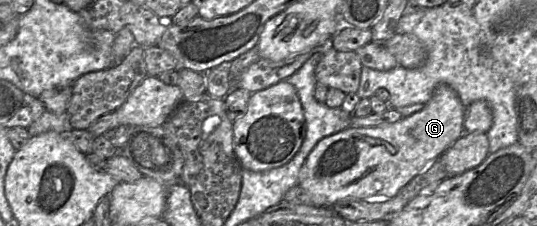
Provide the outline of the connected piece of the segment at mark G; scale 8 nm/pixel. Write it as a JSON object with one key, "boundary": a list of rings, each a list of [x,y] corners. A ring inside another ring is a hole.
{"boundary":[[[441,84],[423,109],[411,116],[379,127],[348,127],[321,139],[301,167],[298,185],[306,193],[310,204],[317,207],[331,207],[343,199],[366,201],[373,196],[386,196],[391,199],[466,132],[465,114],[466,107],[458,94],[449,85]]]}

